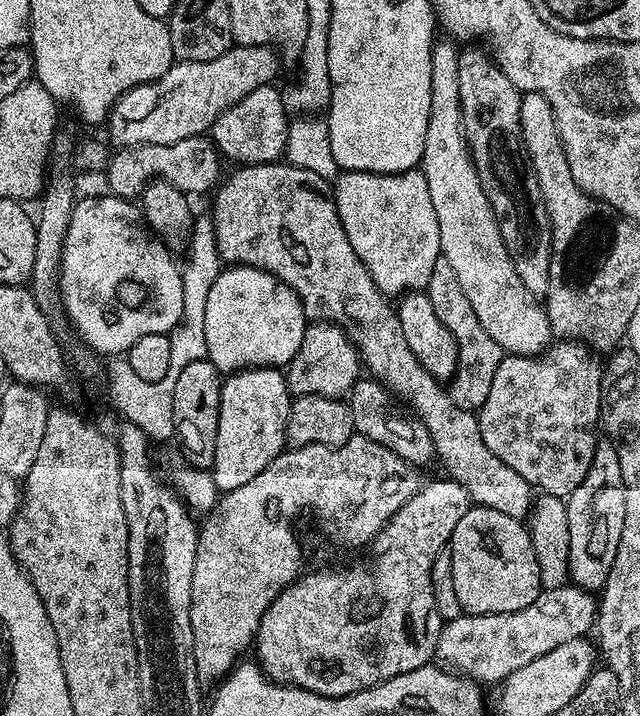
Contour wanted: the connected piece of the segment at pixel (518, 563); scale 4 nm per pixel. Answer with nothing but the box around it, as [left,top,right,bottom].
[450,506,542,616]

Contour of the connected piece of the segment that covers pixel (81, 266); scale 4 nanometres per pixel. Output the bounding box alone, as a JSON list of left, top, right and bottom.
[58,194,182,354]

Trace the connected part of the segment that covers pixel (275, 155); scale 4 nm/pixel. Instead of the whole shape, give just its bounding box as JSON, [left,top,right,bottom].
[210,84,290,166]

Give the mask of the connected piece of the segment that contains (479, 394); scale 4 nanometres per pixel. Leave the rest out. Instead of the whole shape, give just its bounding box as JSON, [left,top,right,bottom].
[426,254,506,413]

